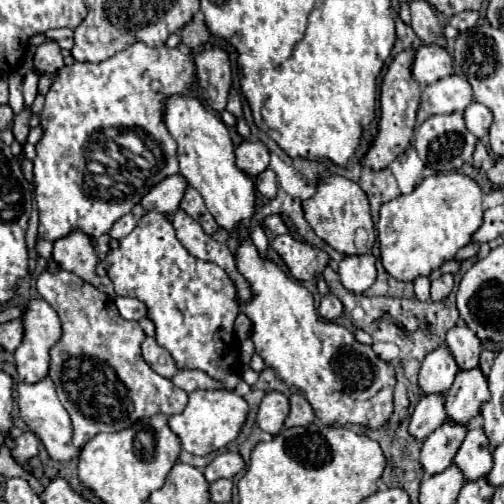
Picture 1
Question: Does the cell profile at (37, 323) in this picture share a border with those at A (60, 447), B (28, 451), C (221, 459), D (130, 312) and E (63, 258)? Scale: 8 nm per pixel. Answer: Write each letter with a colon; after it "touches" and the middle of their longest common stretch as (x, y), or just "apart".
A: touches (34, 382)
B: apart
C: apart
D: apart
E: apart

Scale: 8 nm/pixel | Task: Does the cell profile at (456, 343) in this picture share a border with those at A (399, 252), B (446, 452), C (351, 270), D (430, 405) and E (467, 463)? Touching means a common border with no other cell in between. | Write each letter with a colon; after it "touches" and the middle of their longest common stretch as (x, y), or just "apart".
A: apart
B: apart
C: apart
D: apart
E: apart

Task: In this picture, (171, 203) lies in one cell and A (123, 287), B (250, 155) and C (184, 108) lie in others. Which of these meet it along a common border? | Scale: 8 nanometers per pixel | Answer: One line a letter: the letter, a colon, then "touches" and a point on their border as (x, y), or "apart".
A: touches (156, 211)
B: apart
C: touches (183, 177)

